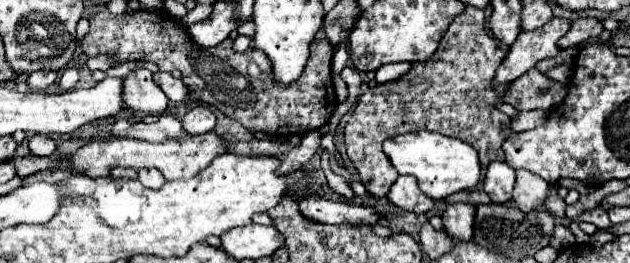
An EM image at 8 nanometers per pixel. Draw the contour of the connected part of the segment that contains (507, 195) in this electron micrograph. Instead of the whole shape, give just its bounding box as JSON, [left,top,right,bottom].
[483,161,515,203]

